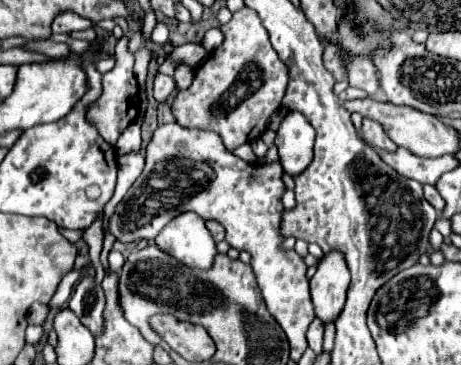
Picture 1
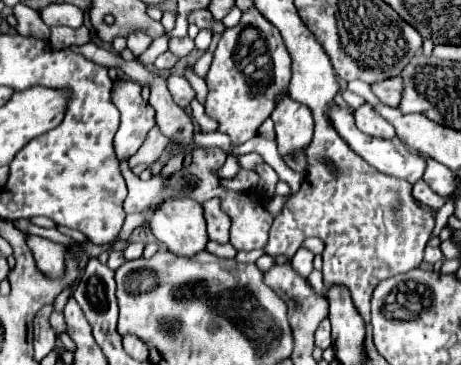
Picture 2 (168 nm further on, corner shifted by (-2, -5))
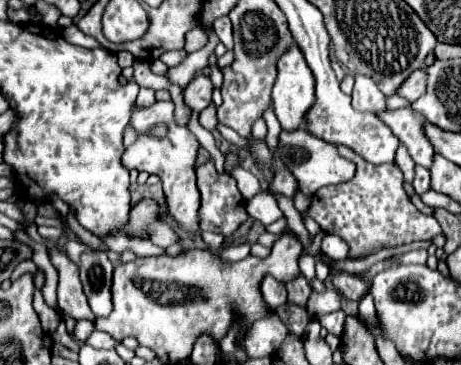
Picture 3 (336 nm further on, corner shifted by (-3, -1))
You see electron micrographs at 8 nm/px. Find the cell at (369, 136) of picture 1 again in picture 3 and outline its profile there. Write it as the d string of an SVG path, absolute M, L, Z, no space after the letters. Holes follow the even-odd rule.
M355 75L355 89L353 89L353 109L357 111L369 111L379 113L385 111L385 95L379 91L379 87L363 75Z

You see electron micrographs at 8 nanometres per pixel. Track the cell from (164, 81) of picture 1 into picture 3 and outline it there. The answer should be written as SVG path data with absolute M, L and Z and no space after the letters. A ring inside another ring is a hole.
M199 75L199 77L191 79L189 85L185 87L183 99L185 99L185 103L187 103L193 111L199 113L203 107L209 105L209 101L211 101L211 89L213 89L213 83L209 81L209 77Z

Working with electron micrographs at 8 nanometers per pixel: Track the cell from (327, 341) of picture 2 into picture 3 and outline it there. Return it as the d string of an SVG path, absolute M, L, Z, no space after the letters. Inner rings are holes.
M343 311L327 313L327 315L319 317L319 323L321 323L321 327L327 329L327 333L341 335L341 333L343 333L343 323L345 323L345 313L343 313Z

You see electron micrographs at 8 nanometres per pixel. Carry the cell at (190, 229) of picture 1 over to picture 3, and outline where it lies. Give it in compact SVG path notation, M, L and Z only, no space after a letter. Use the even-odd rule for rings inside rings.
M155 101L149 107L139 107L133 105L131 111L131 121L129 125L135 129L137 133L137 141L133 145L129 145L123 153L123 165L127 169L133 169L137 163L137 171L145 171L145 173L153 173L161 179L163 183L163 191L165 191L165 209L167 215L177 221L177 225L193 235L199 233L199 189L195 185L195 159L197 159L197 149L199 149L199 141L195 139L195 135L187 129L175 123L173 117L173 103L171 101ZM155 125L167 125L167 135L165 137L155 137L151 131Z

